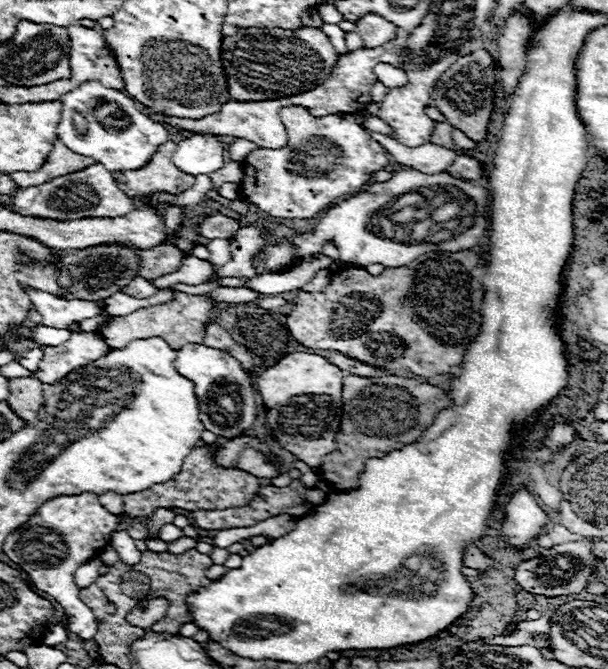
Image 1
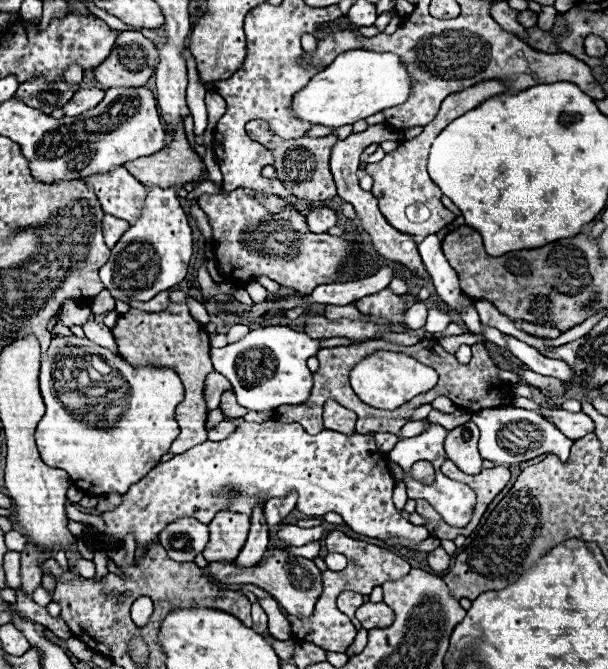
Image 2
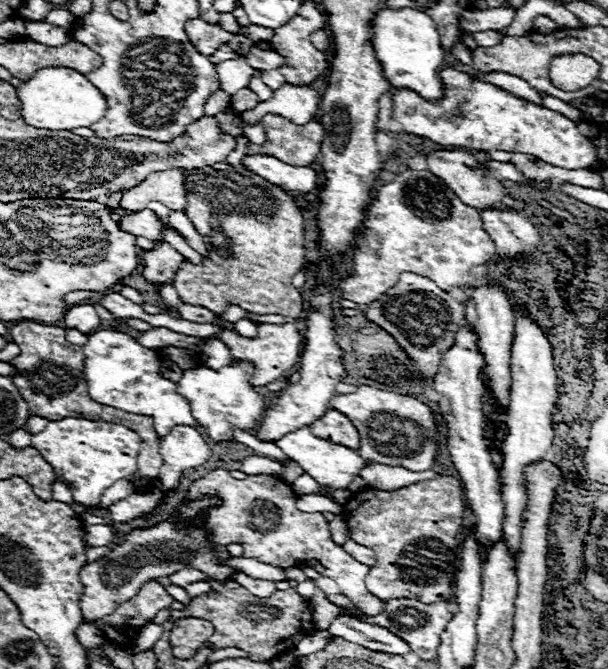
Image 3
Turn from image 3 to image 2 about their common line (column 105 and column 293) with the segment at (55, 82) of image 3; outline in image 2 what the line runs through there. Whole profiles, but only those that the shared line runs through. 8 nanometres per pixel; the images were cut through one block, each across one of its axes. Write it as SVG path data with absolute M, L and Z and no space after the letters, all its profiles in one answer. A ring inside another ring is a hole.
M348 50L336 56L336 60L320 70L310 82L294 94L290 110L296 118L322 124L328 128L340 128L344 124L354 124L376 112L398 106L410 96L410 80L404 64L392 52L372 52L372 50Z

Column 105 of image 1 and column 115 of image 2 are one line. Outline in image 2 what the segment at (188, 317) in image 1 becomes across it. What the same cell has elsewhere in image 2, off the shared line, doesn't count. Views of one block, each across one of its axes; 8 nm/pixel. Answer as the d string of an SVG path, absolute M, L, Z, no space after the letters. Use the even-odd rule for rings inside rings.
M172 292L170 306L162 312L144 312L130 308L126 314L118 316L112 334L118 344L120 356L132 366L156 366L174 370L184 384L184 400L176 406L176 420L180 424L180 436L172 442L170 452L180 454L188 448L202 444L206 438L206 418L208 406L204 400L204 380L214 370L210 362L210 340L202 324L198 324L184 302L184 292Z

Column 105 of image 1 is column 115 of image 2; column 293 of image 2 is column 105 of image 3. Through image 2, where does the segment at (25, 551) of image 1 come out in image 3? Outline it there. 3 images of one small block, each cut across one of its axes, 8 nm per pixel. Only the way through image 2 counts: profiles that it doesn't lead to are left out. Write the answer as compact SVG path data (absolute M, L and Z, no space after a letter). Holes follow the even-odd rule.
M64 418L62 422L50 422L44 432L36 434L32 438L32 446L36 446L44 460L52 464L56 478L72 490L74 502L98 506L102 494L116 480L128 478L138 470L142 440L136 432L118 424L94 422L86 418Z

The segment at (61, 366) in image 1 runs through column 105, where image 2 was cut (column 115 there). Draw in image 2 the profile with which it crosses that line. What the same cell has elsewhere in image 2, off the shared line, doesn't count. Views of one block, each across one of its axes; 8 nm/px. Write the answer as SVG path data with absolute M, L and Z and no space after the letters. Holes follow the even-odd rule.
M90 322L90 324L84 324L82 328L84 328L88 340L92 340L94 344L98 344L102 348L108 348L114 354L118 354L118 346L116 346L114 336L112 336L112 330L108 326L104 326L102 322Z

